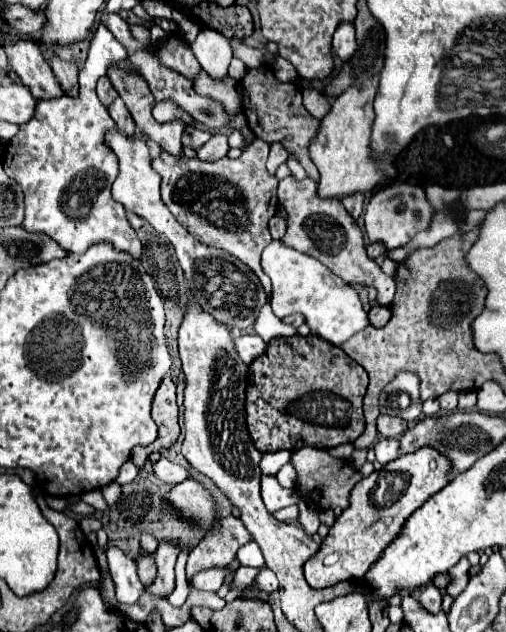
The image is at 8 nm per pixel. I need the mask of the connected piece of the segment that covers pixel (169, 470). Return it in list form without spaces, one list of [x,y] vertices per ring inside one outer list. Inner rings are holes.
[[[160,457],[156,463],[154,463],[154,475],[162,481],[168,481],[172,485],[176,483],[182,483],[184,479],[188,479],[188,471],[172,461],[168,461],[166,457]]]

